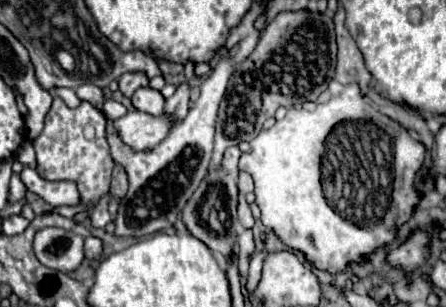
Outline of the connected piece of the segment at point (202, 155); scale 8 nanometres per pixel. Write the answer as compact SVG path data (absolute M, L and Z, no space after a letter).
M234 48L228 52L216 68L212 68L212 74L204 78L200 98L196 100L196 106L188 112L186 120L172 128L172 132L152 150L134 152L128 146L122 146L118 142L116 128L110 118L106 118L106 140L110 144L112 158L124 166L128 174L128 192L120 200L118 214L114 218L114 234L116 236L150 236L160 230L170 230L176 222L182 206L188 202L190 194L194 192L194 186L204 178L210 158L212 158L212 142L214 142L214 122L218 104L226 94L228 78L232 74L230 58L238 52Z

